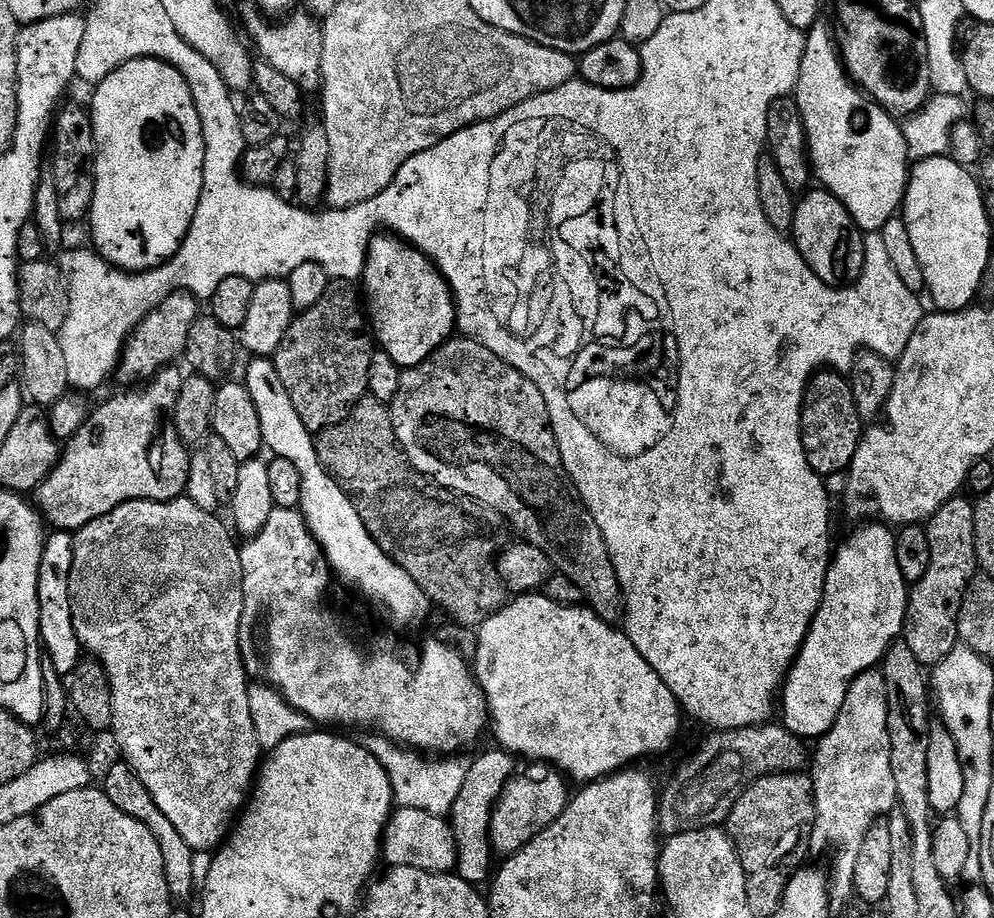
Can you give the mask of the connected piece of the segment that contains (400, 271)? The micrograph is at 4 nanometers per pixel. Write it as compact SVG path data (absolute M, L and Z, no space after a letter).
M377 234L373 236L370 246L368 247L368 256L364 259L364 275L362 277L363 291L366 293L366 316L370 321L370 331L374 337L375 343L378 345L379 351L390 354L390 358L394 358L394 362L401 370L405 368L413 368L421 364L426 358L430 358L435 354L444 343L457 331L458 321L456 318L456 301L452 299L452 291L448 288L448 283L444 280L444 275L436 269L430 257L424 252L419 252L417 248L413 248L411 244L397 238L392 234Z

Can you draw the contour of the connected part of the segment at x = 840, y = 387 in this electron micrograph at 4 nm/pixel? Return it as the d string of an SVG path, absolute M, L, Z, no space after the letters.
M835 370L817 372L804 392L800 419L800 437L806 450L806 462L810 462L814 471L825 478L836 476L839 472L840 475L847 473L865 431L866 421L858 414L858 406L854 406L851 383Z

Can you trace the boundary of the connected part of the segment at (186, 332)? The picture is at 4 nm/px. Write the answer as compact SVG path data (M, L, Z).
M172 292L170 298L166 298L154 310L150 310L150 314L146 314L146 318L142 318L142 322L132 331L128 338L127 344L124 346L123 352L120 354L120 363L118 365L118 380L120 376L121 385L136 386L141 382L147 382L160 371L161 368L167 368L176 359L184 356L184 347L186 346L186 338L190 338L190 326L196 321L198 315L198 301L195 296L191 296L188 292Z

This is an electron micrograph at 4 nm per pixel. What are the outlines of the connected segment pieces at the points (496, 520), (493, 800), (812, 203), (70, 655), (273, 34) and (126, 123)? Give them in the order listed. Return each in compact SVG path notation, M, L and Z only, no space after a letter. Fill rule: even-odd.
M364 395L343 422L316 436L316 449L322 466L335 478L338 486L342 486L350 502L354 502L354 510L358 510L358 518L362 518L370 538L374 538L382 551L418 582L429 601L435 607L437 604L454 623L479 629L509 603L510 593L496 569L496 557L510 543L509 525L492 508L468 496L459 496L448 488L439 488L413 468L396 441L389 405Z
M503 750L495 751L484 752L476 761L473 759L469 763L462 792L458 796L458 800L454 802L450 813L451 828L459 848L458 875L466 882L477 886L487 885L493 875L494 853L490 838L492 811L495 810L498 798L504 792L508 781L513 779L514 773L517 771L517 769L515 770L517 761L512 753Z
M820 186L814 188L805 191L796 201L790 239L822 283L831 288L846 288L860 277L864 269L865 233L834 194Z
M53 531L45 539L42 562L38 570L38 606L40 607L40 642L43 651L54 662L54 667L63 678L71 677L80 664L82 649L74 630L74 614L70 602L70 570L74 566L73 533Z
M249 6L240 12L256 48L260 51L259 59L298 85L305 93L315 93L321 87L320 71L322 70L322 34L321 21L307 11L293 11L283 22L269 23L259 8Z
M148 56L141 60L131 60L122 66L118 66L118 70L111 72L105 80L95 85L92 96L92 104L90 103L90 111L92 113L92 121L94 122L94 138L96 139L96 185L94 186L94 198L92 199L92 210L90 213L90 244L91 247L106 262L110 262L113 268L120 268L124 272L149 272L151 268L157 268L159 264L165 264L169 258L176 252L180 251L182 242L186 238L186 234L190 230L190 222L194 222L194 210L198 210L198 202L202 198L202 182L204 181L204 139L202 138L202 122L198 118L198 110L194 106L194 98L190 94L190 86L186 82L186 78L182 78L182 74L178 70L174 70L174 66L170 66L161 60L152 60Z

